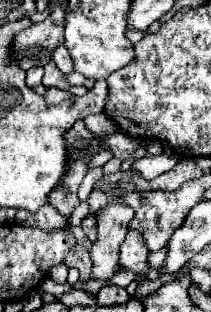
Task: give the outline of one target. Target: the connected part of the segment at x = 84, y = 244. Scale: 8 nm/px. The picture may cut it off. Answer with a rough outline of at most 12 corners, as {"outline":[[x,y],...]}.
{"outline":[[66,226],[76,236],[64,264],[80,270],[80,282],[92,274],[90,240],[80,228]]}

